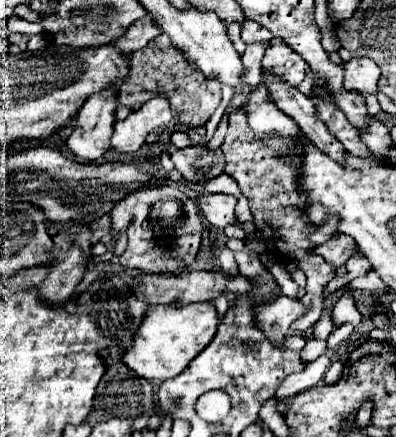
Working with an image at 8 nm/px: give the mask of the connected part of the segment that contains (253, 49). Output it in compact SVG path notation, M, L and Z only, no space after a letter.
M254 42L254 44L248 44L244 54L242 54L242 62L244 62L244 70L246 70L246 84L250 86L258 86L262 80L260 80L260 72L262 72L262 56L266 52L270 44L266 42Z

